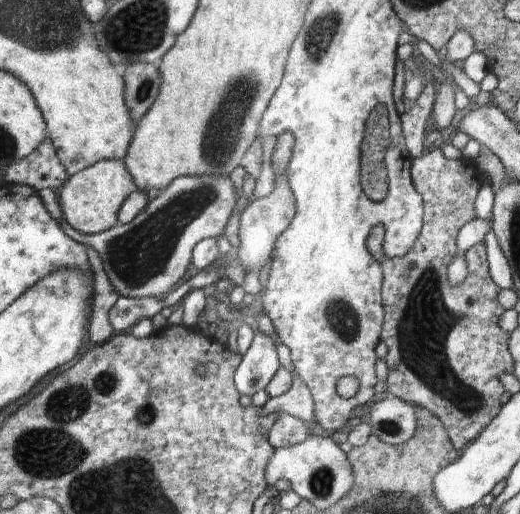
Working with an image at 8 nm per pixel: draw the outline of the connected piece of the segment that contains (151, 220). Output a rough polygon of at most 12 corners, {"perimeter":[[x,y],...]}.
{"perimeter":[[225,174],[175,178],[91,245],[118,296],[164,295],[237,205]]}

